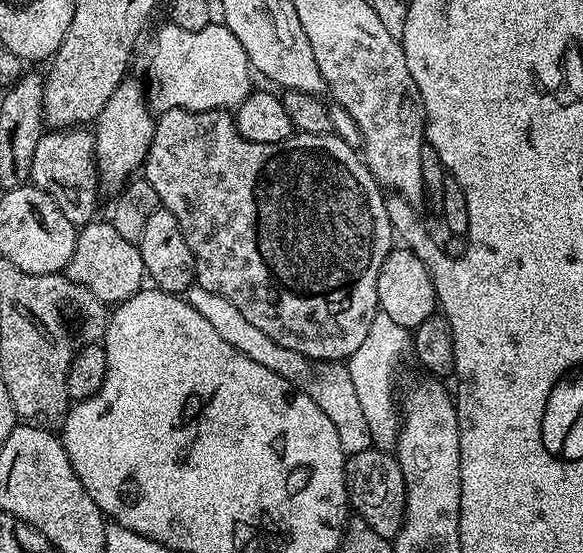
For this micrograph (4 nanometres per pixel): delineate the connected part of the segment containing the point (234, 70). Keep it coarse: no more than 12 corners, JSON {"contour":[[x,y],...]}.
{"contour":[[223,22],[148,43],[157,112],[223,111],[254,90],[242,41]]}

